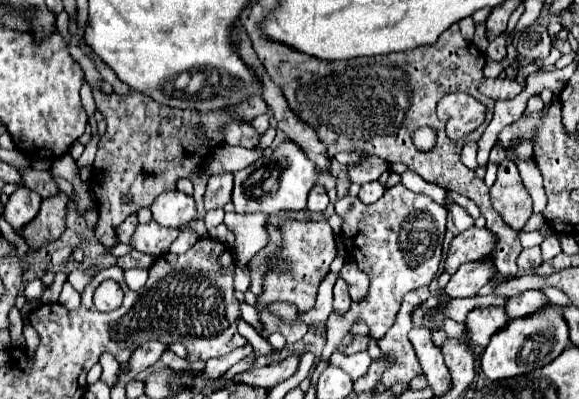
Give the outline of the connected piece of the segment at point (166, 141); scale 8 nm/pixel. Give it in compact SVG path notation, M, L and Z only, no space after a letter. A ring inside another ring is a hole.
M94 89L94 99L96 99L96 109L102 111L102 115L106 117L106 133L100 139L98 145L98 153L96 153L96 161L94 161L94 169L92 169L92 179L90 179L90 187L94 191L94 197L98 201L98 223L94 227L94 237L108 249L112 249L114 245L118 245L116 241L116 227L134 211L142 209L142 207L150 207L152 201L162 193L162 191L170 191L176 187L176 179L180 177L190 177L192 169L200 167L202 161L208 157L208 153L212 151L214 143L222 141L220 129L224 127L224 123L228 123L230 119L238 119L238 121L250 121L262 113L266 113L268 105L264 103L262 97L250 97L248 101L230 107L230 113L226 111L212 111L208 115L200 115L198 111L190 111L190 109L172 109L166 105L156 103L154 99L148 99L146 95L140 95L136 91L128 93L128 95L106 95L102 89ZM196 125L204 125L208 139L200 141L196 135Z

